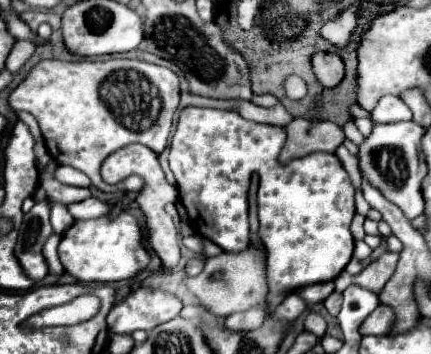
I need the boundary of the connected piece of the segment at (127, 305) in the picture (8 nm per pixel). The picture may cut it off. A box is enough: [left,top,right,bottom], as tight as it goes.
[107,288,183,334]

